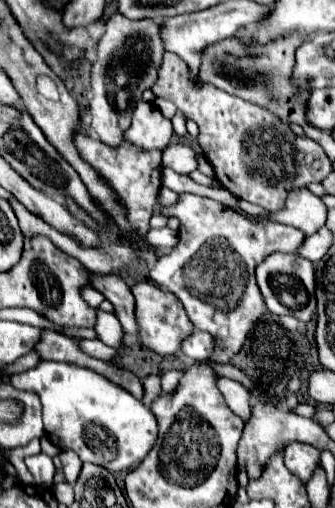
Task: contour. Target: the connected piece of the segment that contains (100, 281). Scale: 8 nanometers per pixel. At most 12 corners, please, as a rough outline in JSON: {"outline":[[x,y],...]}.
{"outline":[[90,274],[126,334],[136,334],[134,296],[118,274]]}

